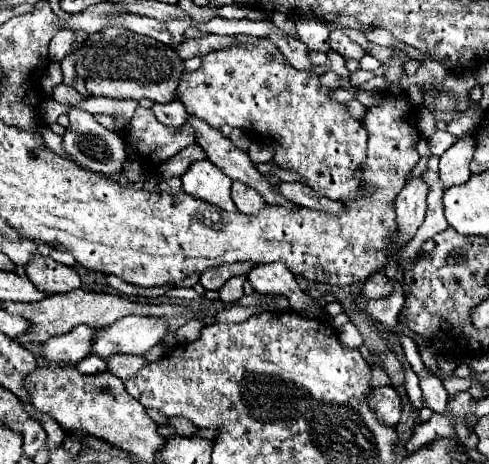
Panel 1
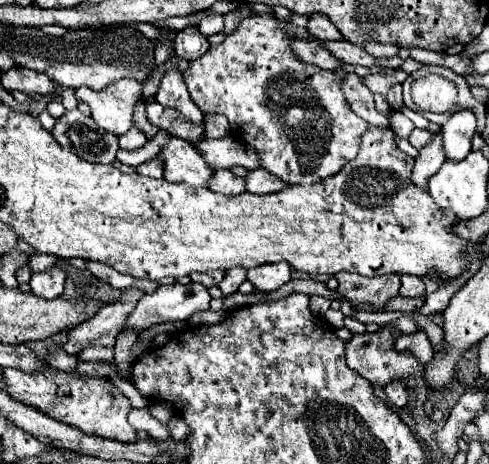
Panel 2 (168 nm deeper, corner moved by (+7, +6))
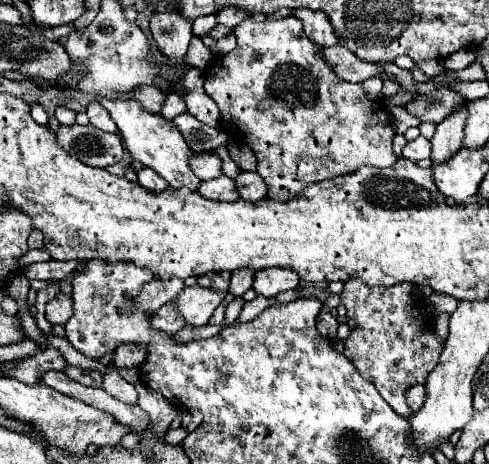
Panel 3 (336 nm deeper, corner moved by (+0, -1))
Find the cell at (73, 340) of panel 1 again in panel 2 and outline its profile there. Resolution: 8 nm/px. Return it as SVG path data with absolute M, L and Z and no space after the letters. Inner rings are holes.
M125 290L125 294L117 302L103 306L93 318L75 326L67 334L63 350L67 354L79 354L87 346L115 346L115 338L123 330L125 316L129 316L141 296L141 290Z

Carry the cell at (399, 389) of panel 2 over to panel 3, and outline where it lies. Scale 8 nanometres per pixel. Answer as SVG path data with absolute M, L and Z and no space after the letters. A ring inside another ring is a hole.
M414 385L408 389L406 393L406 401L408 405L412 407L412 411L418 411L422 405L424 405L424 399L426 399L426 389L424 385Z

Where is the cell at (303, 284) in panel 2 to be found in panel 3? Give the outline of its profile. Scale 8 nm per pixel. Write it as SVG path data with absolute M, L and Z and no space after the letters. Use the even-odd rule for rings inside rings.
M234 299L230 305L228 305L228 309L226 309L226 317L224 317L224 325L230 325L230 323L234 323L236 319L238 319L238 315L240 315L240 311L242 311L242 305L244 305L244 299Z

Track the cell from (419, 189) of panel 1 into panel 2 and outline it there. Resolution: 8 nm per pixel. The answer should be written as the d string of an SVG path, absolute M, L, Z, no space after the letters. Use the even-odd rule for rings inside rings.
M435 134L433 142L419 150L419 156L415 160L415 168L411 174L411 182L417 188L427 190L429 178L439 172L443 162L445 162L445 154L443 154L443 144L441 144L441 134Z

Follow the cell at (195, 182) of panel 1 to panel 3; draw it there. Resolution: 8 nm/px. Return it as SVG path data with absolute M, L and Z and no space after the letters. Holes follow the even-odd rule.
M100 99L100 105L110 113L112 121L116 123L118 131L122 133L124 145L126 145L126 149L128 149L132 159L140 161L144 167L154 169L160 177L164 177L168 181L168 185L172 189L180 189L180 187L188 187L192 191L198 189L200 179L190 169L190 157L194 155L194 151L188 147L188 143L184 141L182 133L178 131L178 127L174 127L172 121L164 119L158 113L146 111L136 101Z

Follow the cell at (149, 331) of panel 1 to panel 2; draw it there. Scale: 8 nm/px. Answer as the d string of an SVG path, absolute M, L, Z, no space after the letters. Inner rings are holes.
M173 284L159 286L153 294L145 294L135 310L127 316L123 330L145 332L151 326L163 322L183 322L195 312L203 312L209 308L211 296L201 284Z

